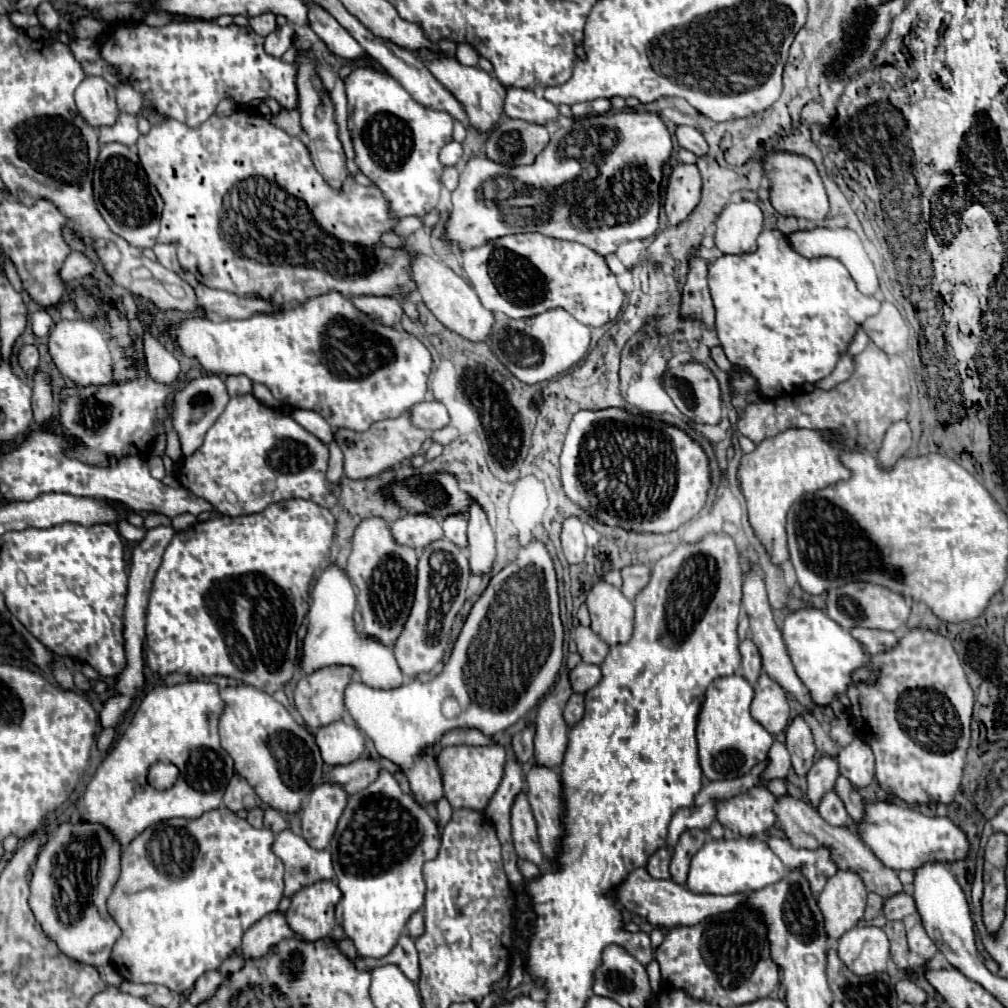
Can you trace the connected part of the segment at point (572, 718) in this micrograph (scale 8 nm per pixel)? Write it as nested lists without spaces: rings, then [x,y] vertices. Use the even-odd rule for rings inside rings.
[[[572,693],[570,701],[566,703],[564,709],[564,719],[568,725],[574,725],[576,721],[580,721],[584,715],[584,695],[582,693]]]

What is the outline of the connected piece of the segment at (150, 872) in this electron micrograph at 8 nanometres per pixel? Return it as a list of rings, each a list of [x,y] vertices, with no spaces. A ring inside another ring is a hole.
[[[220,807],[198,819],[168,819],[142,831],[122,851],[122,871],[108,897],[108,913],[122,929],[112,949],[112,965],[132,983],[156,983],[176,993],[190,991],[196,979],[240,949],[242,935],[264,915],[278,909],[284,891],[284,865],[272,853],[274,833],[254,829],[230,809]]]

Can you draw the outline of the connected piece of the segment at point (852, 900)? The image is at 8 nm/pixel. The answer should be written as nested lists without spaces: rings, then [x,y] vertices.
[[[840,869],[826,883],[818,897],[818,905],[824,915],[828,937],[838,939],[862,919],[866,907],[866,887],[858,873]]]

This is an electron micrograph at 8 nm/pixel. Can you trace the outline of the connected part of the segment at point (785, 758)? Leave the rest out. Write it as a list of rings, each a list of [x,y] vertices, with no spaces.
[[[774,741],[768,753],[768,767],[764,771],[764,781],[768,779],[784,779],[790,771],[790,753],[784,743]]]

